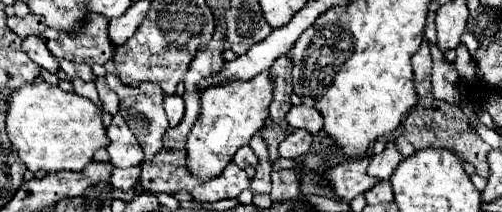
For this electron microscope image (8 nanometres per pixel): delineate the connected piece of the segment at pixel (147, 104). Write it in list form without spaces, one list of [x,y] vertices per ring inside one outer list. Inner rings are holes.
[[[111,61],[105,63],[105,71],[107,71],[107,81],[111,85],[111,89],[119,95],[121,103],[119,103],[119,113],[125,117],[127,125],[131,127],[131,131],[135,133],[143,153],[145,153],[145,159],[143,161],[151,161],[161,149],[163,149],[163,143],[161,143],[161,137],[163,133],[167,131],[167,117],[165,117],[165,111],[163,111],[163,99],[165,99],[165,93],[159,85],[149,85],[149,83],[141,83],[141,85],[125,85],[121,83],[121,79],[117,75],[113,75],[113,65]]]

